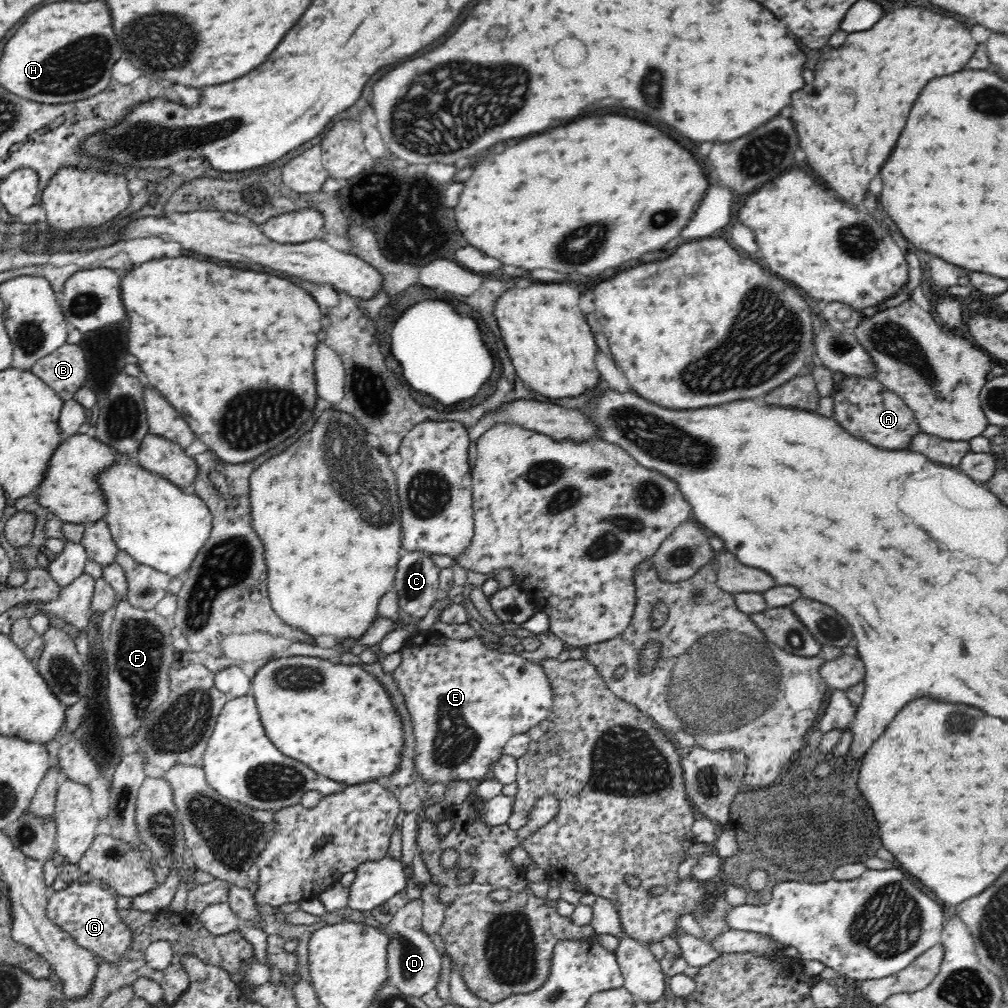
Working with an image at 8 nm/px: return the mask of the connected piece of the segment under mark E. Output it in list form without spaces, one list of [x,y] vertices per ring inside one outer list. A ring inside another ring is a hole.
[[[419,632],[409,636],[399,652],[401,663],[391,675],[404,696],[404,705],[410,715],[412,728],[409,732],[414,736],[412,769],[422,781],[446,785],[455,780],[484,778],[490,766],[500,758],[502,746],[516,734],[544,721],[552,710],[551,684],[538,663],[529,662],[516,653],[489,649],[476,637],[462,642]]]

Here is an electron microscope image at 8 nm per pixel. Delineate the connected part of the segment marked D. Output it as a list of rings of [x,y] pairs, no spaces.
[[[422,900],[407,903],[399,909],[386,924],[385,933],[388,935],[386,948],[387,980],[400,989],[404,995],[421,997],[434,989],[441,974],[442,956],[436,951],[436,946],[430,939],[430,934],[424,932]]]

